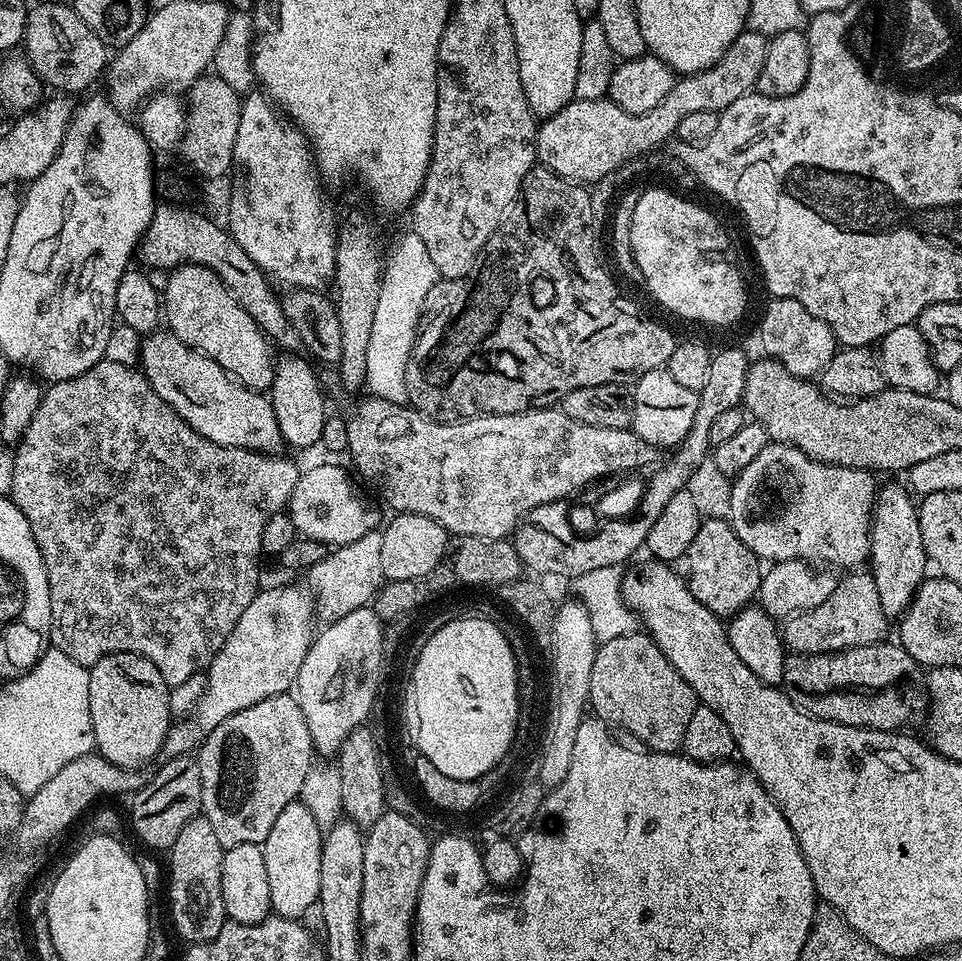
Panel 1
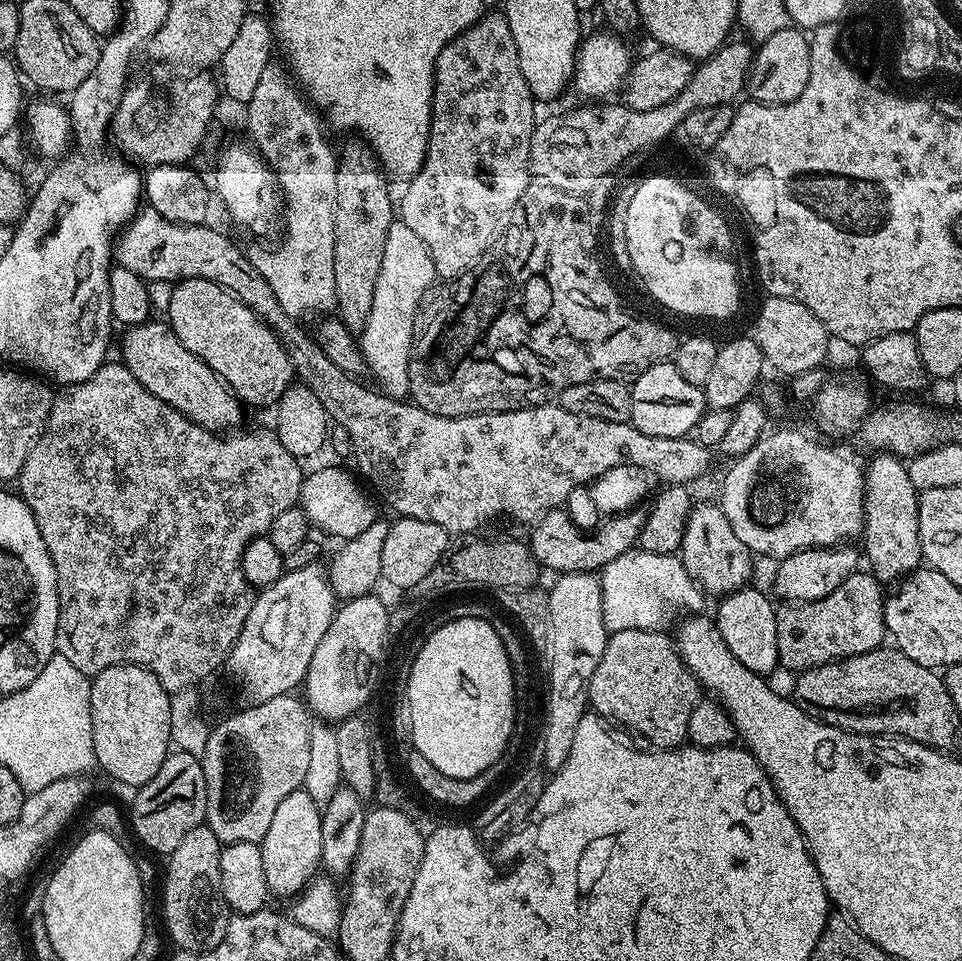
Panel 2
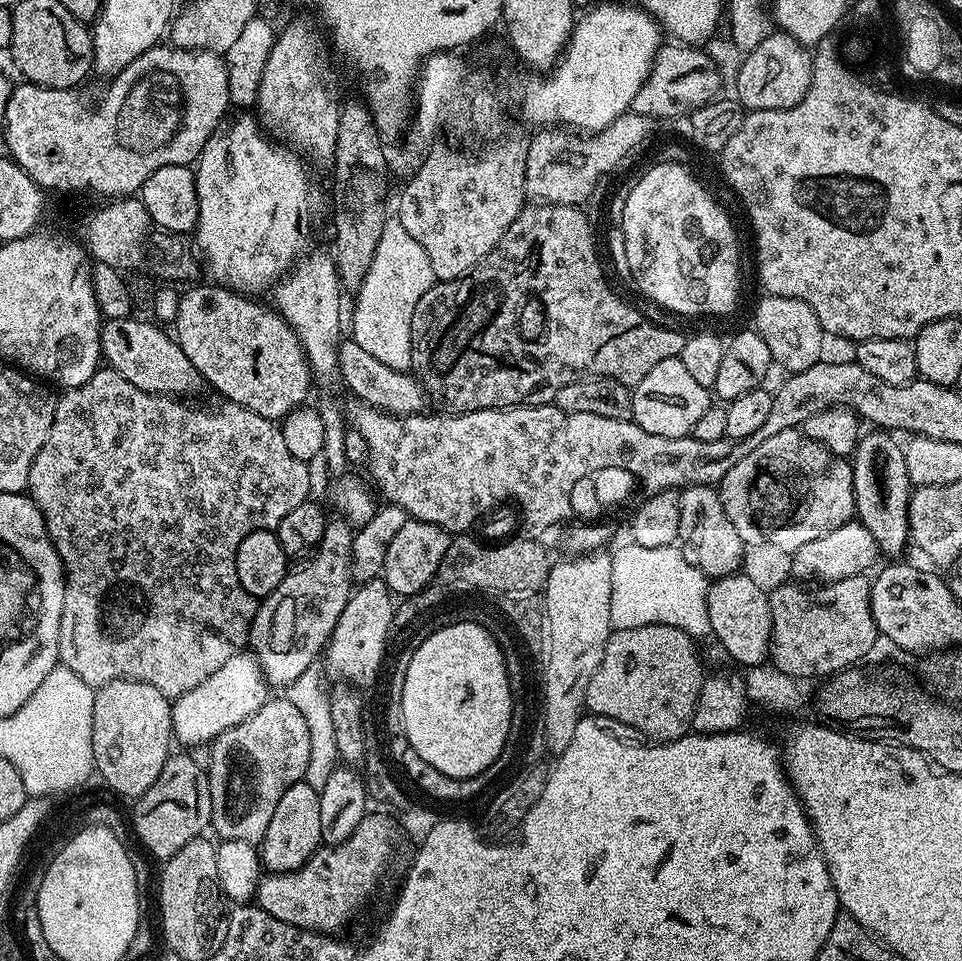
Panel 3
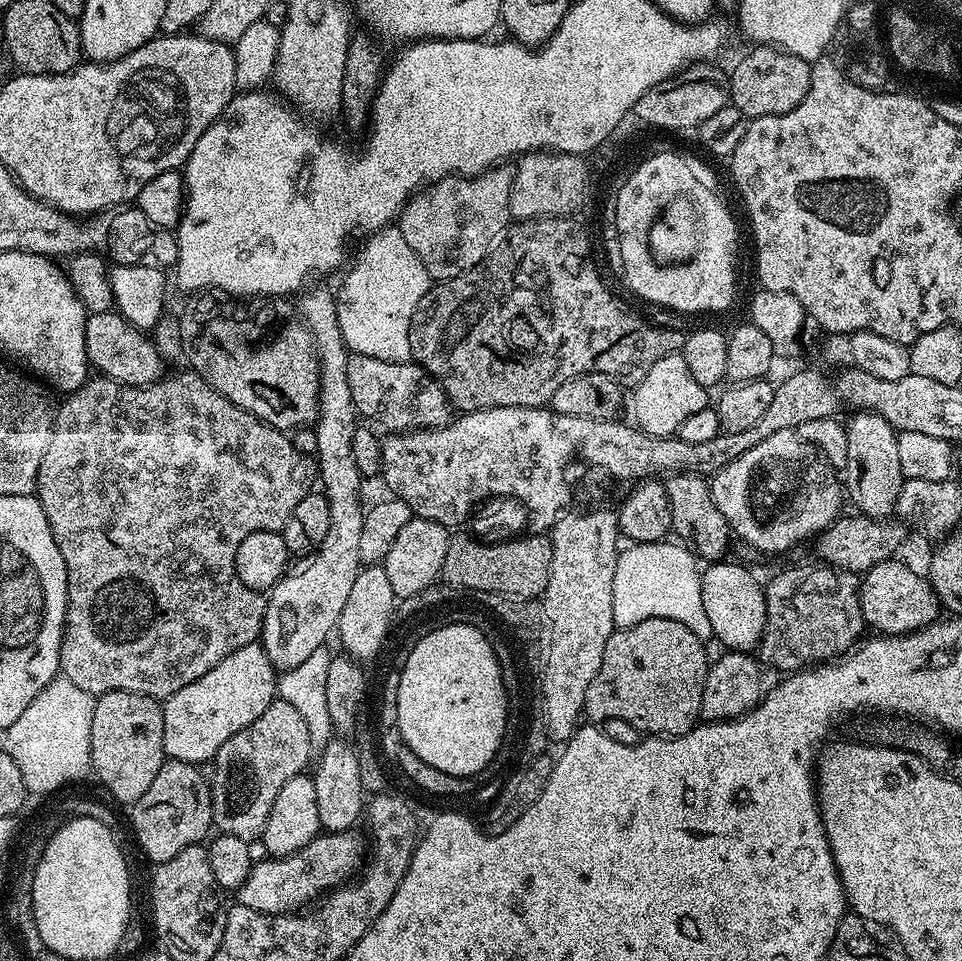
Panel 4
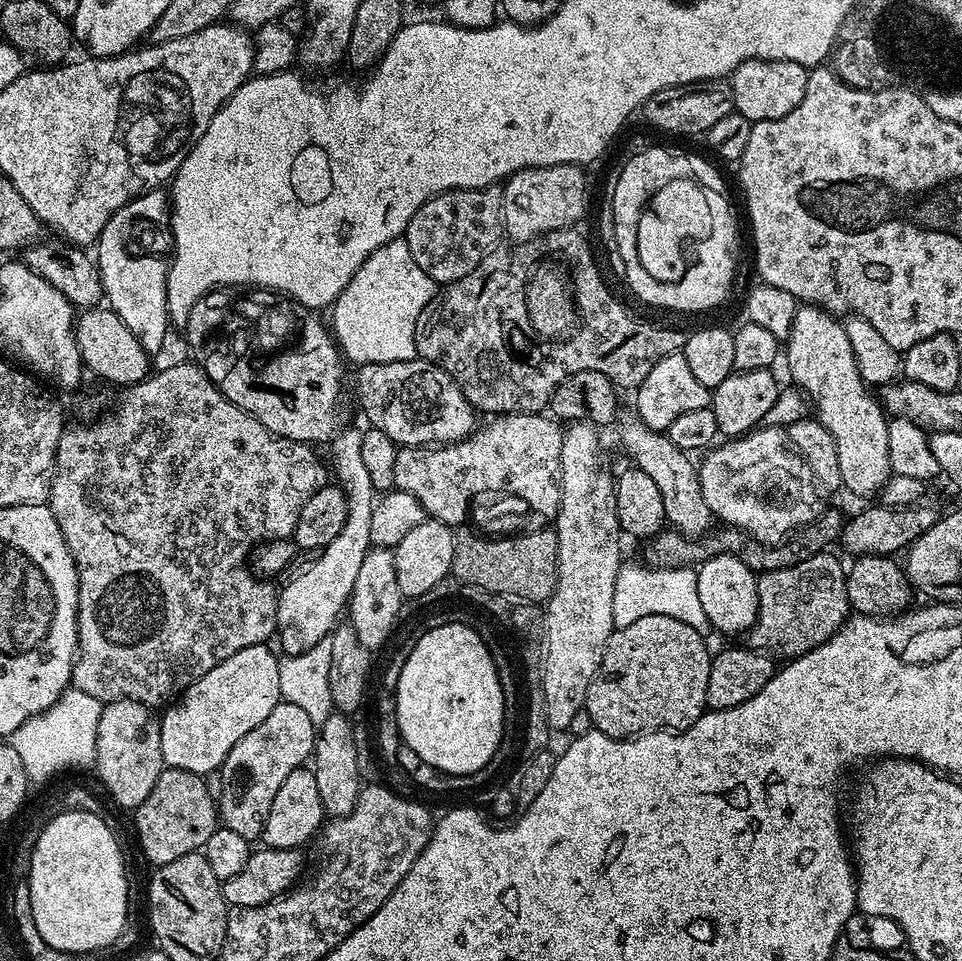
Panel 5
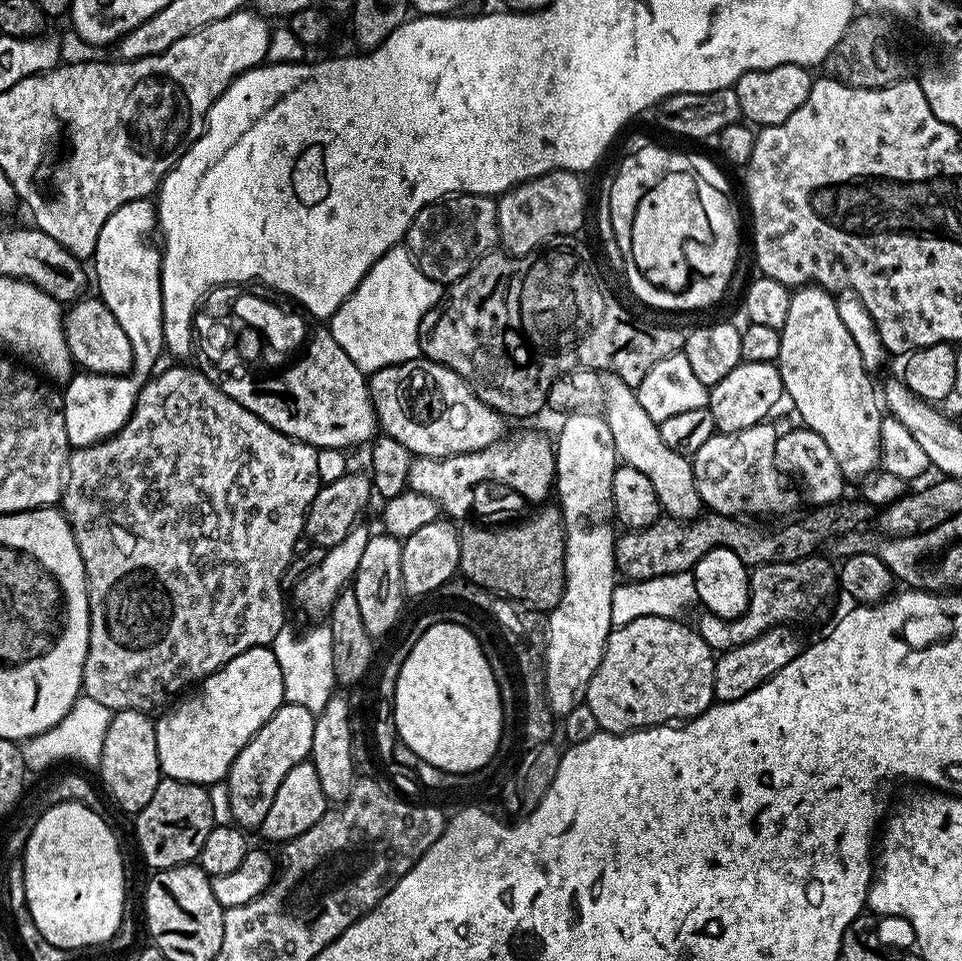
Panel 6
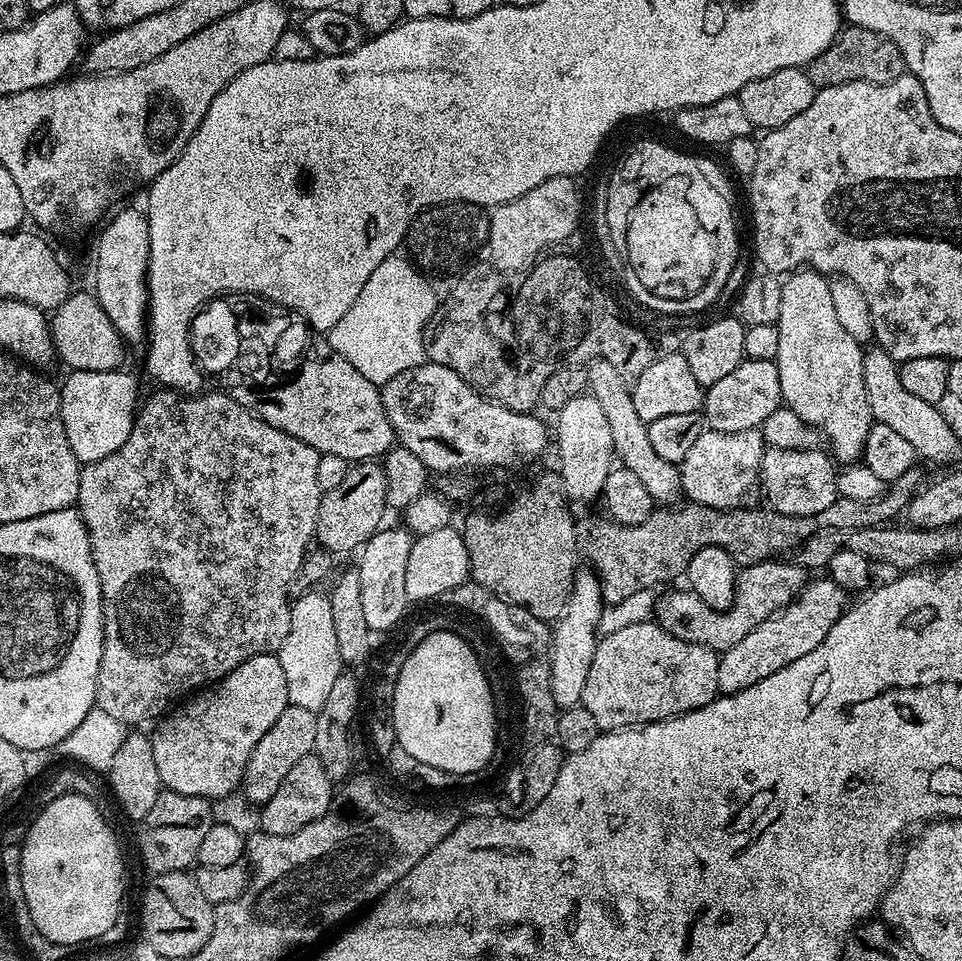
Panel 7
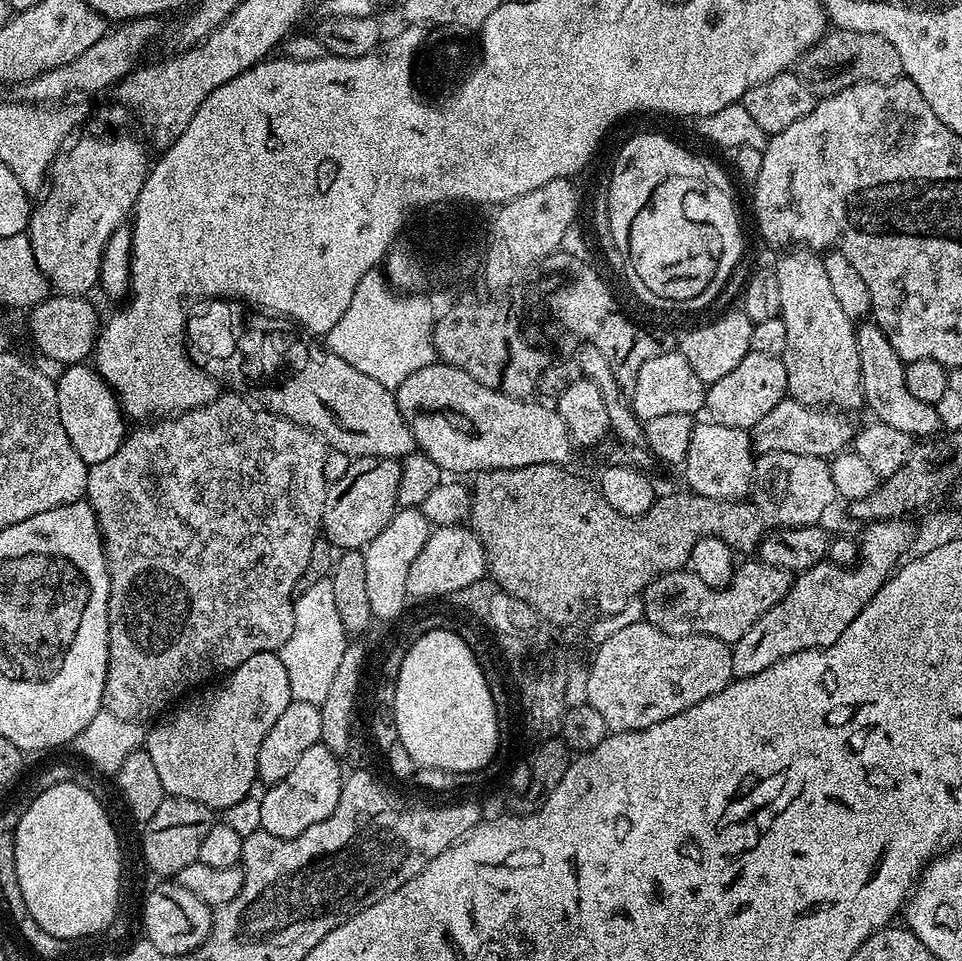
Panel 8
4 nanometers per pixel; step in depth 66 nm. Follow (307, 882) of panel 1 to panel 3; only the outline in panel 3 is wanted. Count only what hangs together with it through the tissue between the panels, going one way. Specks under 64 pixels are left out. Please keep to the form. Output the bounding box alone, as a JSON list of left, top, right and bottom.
[258,783,321,872]

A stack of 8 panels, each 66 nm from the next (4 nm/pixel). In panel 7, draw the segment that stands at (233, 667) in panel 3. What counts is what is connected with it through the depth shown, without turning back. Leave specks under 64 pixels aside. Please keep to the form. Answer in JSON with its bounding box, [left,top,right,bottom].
[151,655,288,802]

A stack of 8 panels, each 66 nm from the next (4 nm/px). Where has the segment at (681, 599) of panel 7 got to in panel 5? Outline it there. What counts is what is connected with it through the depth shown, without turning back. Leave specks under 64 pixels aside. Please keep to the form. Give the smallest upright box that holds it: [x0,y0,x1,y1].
[746,551,850,658]

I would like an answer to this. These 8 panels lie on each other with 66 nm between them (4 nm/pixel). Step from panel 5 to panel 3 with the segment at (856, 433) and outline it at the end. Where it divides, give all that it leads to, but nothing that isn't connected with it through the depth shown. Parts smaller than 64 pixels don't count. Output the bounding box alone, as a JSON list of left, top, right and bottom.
[850,430,913,558]

